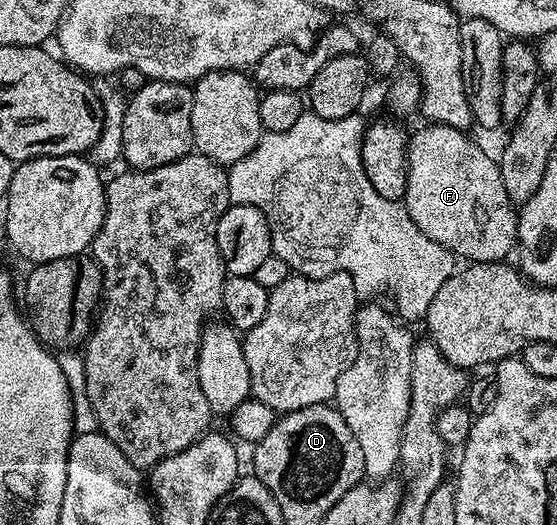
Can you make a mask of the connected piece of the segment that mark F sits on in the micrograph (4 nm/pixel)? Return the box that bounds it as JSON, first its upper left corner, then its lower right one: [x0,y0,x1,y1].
[405,122,517,264]

